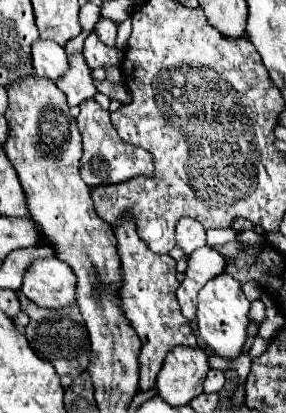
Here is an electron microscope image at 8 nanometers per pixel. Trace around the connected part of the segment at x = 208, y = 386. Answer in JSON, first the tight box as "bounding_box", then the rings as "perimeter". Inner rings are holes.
{"bounding_box":[205,369,225,393],"perimeter":[[[211,369],[211,371],[207,373],[207,379],[205,379],[205,393],[217,393],[217,391],[221,391],[223,383],[225,383],[223,371]]]}

